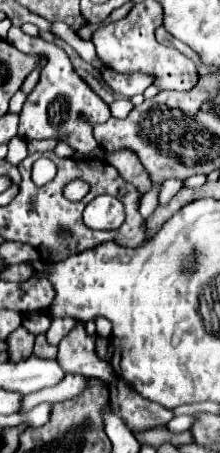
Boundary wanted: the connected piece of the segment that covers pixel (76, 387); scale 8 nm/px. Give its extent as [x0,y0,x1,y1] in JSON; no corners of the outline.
[26,375,88,409]

